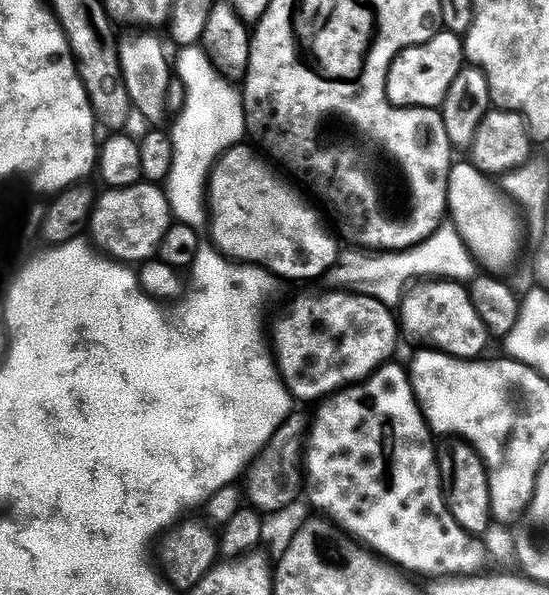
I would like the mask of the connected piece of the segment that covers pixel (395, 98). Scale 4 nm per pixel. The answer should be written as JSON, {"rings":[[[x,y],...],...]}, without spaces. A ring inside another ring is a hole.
{"rings":[[[452,29],[444,30],[422,45],[406,48],[390,65],[388,100],[395,107],[443,107],[450,84],[466,65],[463,38],[459,34],[456,36]]]}

